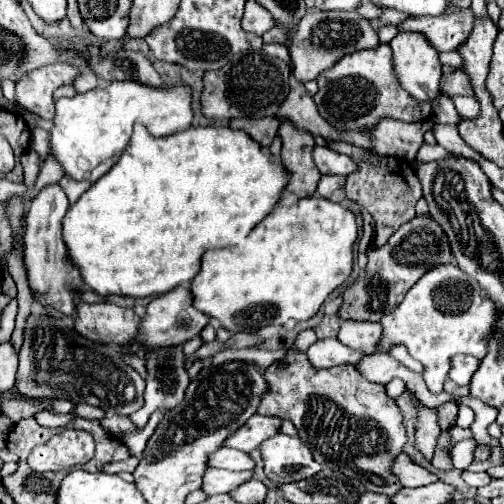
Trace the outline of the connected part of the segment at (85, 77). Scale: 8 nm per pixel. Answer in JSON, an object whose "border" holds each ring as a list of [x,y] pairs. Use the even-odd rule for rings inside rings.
{"border":[[[92,72],[83,73],[74,80],[74,86],[78,92],[88,92],[96,88],[98,84],[99,81],[97,83],[97,77]]]}

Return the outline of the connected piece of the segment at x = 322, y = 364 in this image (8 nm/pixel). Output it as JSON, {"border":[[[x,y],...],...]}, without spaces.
{"border":[[[324,338],[314,342],[308,348],[308,360],[316,368],[332,368],[340,364],[358,364],[364,358],[364,352],[356,352],[344,346],[338,338]]]}

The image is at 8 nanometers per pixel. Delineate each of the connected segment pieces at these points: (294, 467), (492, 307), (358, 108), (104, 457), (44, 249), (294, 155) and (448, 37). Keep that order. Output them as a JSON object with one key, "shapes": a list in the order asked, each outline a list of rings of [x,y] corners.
{"shapes":[[[[276,434],[262,442],[264,472],[274,484],[290,484],[312,478],[322,466],[312,458],[312,452],[298,436]]],[[[442,264],[428,270],[404,296],[404,300],[390,314],[380,320],[382,338],[378,352],[390,352],[392,346],[406,346],[412,358],[424,364],[424,382],[432,394],[442,392],[442,384],[450,372],[452,356],[470,354],[478,360],[488,352],[488,336],[496,328],[496,318],[502,312],[496,302],[472,280],[460,272],[456,264]]],[[[388,44],[374,50],[358,50],[348,54],[334,68],[322,72],[316,80],[320,86],[314,96],[318,112],[338,128],[370,128],[382,116],[408,123],[422,120],[422,104],[412,100],[412,96],[400,88],[396,72],[392,72],[392,48]]],[[[74,418],[68,428],[78,428],[78,430],[86,430],[92,434],[92,438],[96,440],[96,454],[90,462],[86,462],[82,466],[82,470],[88,472],[102,472],[102,466],[108,462],[118,462],[118,460],[128,460],[130,452],[124,446],[124,442],[114,436],[108,434],[98,420],[84,420],[84,418]]],[[[50,184],[42,188],[34,200],[30,200],[28,212],[26,212],[26,230],[24,230],[24,264],[28,270],[28,282],[34,292],[38,292],[40,304],[54,306],[56,310],[64,312],[66,316],[76,314],[74,298],[80,294],[80,290],[70,288],[68,284],[78,284],[78,288],[84,288],[84,280],[80,280],[80,270],[74,264],[68,264],[68,248],[64,248],[62,238],[62,220],[70,208],[68,198],[64,196],[64,190],[58,184]]],[[[288,120],[280,124],[278,136],[282,138],[282,160],[290,172],[288,192],[296,194],[298,198],[312,196],[320,182],[320,170],[314,164],[312,150],[314,150],[314,136],[310,132],[298,132],[292,128]]],[[[466,8],[440,16],[416,16],[400,24],[398,30],[422,32],[438,52],[450,52],[470,36],[474,22],[476,16],[472,16],[472,10]]]]}

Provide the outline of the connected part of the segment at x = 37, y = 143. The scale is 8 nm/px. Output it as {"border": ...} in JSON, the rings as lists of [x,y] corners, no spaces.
{"border":[[[35,128],[32,130],[29,148],[39,154],[41,163],[44,162],[50,151],[49,140],[50,134],[44,129]]]}

